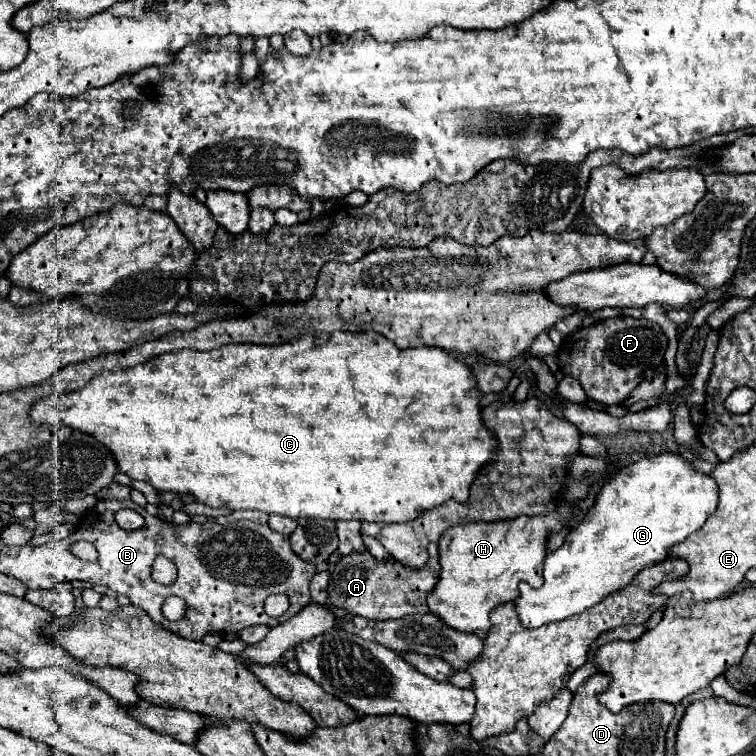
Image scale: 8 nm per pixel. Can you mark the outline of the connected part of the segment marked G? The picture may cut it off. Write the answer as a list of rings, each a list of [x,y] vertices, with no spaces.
[[[680,453],[656,455],[650,459],[640,459],[638,463],[620,469],[598,493],[596,505],[586,513],[584,521],[570,531],[560,551],[546,557],[546,581],[540,589],[532,589],[520,583],[520,597],[514,601],[520,621],[528,629],[540,625],[562,621],[588,607],[600,603],[606,595],[624,589],[644,567],[662,563],[670,549],[684,541],[690,533],[698,531],[718,507],[718,485],[712,475],[694,469]]]

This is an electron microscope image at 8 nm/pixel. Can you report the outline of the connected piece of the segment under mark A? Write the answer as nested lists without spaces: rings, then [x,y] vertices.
[[[430,543],[430,559],[422,569],[412,569],[390,561],[376,561],[366,551],[352,551],[332,567],[332,577],[328,585],[330,593],[328,603],[346,609],[352,615],[362,615],[374,621],[400,619],[410,613],[428,613],[426,595],[436,585],[438,575],[440,575],[440,563],[436,543]]]

